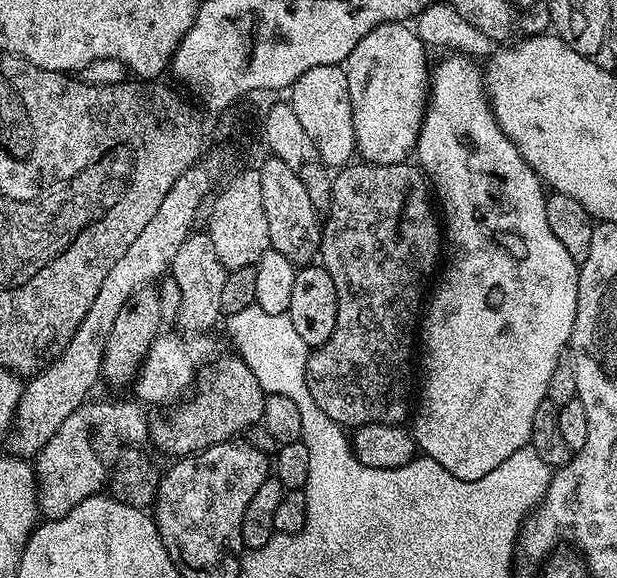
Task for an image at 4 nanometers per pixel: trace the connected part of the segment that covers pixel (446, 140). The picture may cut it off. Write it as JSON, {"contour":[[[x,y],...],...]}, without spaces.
{"contour":[[[451,57],[455,59],[447,59],[439,68],[434,68],[433,78],[429,83],[429,98],[427,100],[427,109],[423,116],[423,123],[419,126],[419,136],[415,142],[414,158],[417,160],[418,166],[421,168],[424,176],[429,180],[432,188],[439,187],[439,199],[437,195],[437,203],[441,208],[441,223],[445,228],[445,239],[451,242],[451,264],[447,267],[447,272],[443,275],[443,280],[439,283],[439,288],[435,291],[435,296],[430,299],[425,307],[425,314],[421,319],[421,347],[423,343],[423,392],[418,392],[417,407],[419,403],[419,416],[415,420],[412,418],[409,423],[411,436],[415,438],[416,448],[426,458],[437,461],[437,465],[441,465],[441,469],[449,469],[449,473],[453,473],[453,477],[457,477],[461,481],[477,481],[481,477],[485,477],[489,473],[493,473],[493,469],[497,469],[497,465],[501,465],[501,461],[509,461],[509,457],[513,457],[513,453],[517,453],[517,449],[528,446],[531,441],[531,430],[533,429],[533,413],[537,413],[537,405],[541,405],[543,400],[547,398],[547,390],[549,389],[549,377],[553,377],[553,369],[557,369],[557,365],[561,362],[562,353],[571,342],[571,334],[573,333],[573,321],[577,317],[577,285],[579,284],[579,268],[580,264],[573,261],[573,257],[569,257],[569,252],[561,246],[561,241],[557,241],[557,237],[553,237],[553,229],[549,229],[549,221],[545,218],[545,205],[547,204],[547,195],[545,194],[545,184],[542,179],[537,177],[537,173],[525,161],[525,157],[521,157],[521,153],[511,141],[509,137],[505,137],[505,133],[499,128],[499,122],[496,121],[495,115],[491,112],[491,101],[487,98],[487,88],[484,80],[479,79],[475,75],[459,75],[466,69],[468,60],[463,57]]]}

